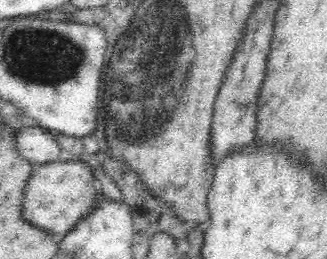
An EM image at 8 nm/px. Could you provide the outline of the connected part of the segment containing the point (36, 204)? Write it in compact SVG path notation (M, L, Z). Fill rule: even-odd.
M77 157L77 162L61 160L38 165L25 190L23 206L25 219L33 221L44 230L65 236L72 228L75 228L81 218L91 214L102 199L107 198L103 190L93 186L95 180L97 178L93 168L82 157Z

